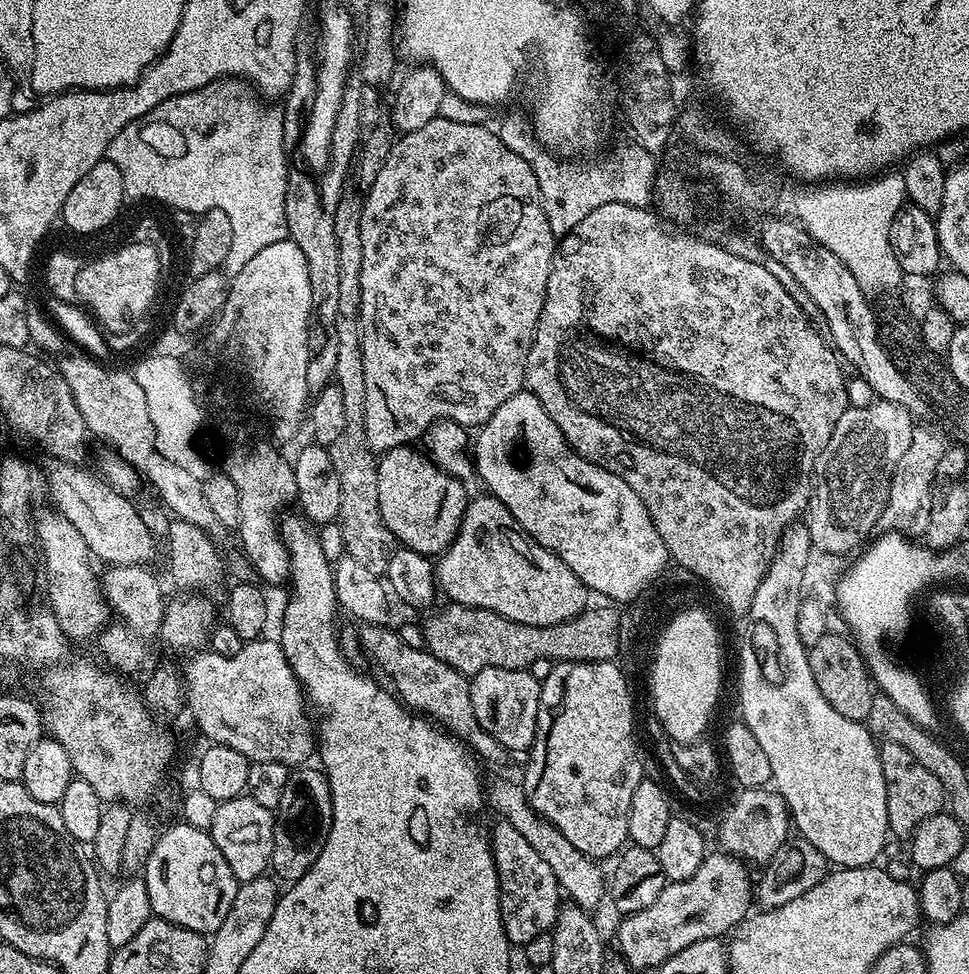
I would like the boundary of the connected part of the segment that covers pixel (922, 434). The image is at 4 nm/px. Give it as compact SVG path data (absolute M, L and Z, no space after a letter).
M917 425L913 429L911 442L891 476L887 504L879 515L878 526L881 531L903 533L909 538L923 537L930 524L937 466L945 447L946 442L943 442L941 436L932 427Z

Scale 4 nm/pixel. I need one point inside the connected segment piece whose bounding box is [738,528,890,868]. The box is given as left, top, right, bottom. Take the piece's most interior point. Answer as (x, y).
(827, 768)

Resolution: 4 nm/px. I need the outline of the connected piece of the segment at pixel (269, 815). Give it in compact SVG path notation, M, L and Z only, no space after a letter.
M247 794L219 801L218 814L214 814L210 835L214 846L222 850L222 858L226 858L226 866L230 866L237 882L256 880L269 871L274 850L275 825L273 809L258 806L258 802L254 802L254 798Z

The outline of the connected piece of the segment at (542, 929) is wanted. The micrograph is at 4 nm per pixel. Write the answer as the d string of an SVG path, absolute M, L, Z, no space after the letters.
M507 818L497 820L490 828L490 843L500 887L500 913L509 945L523 946L545 935L555 925L562 907L562 889L542 855L522 838Z

